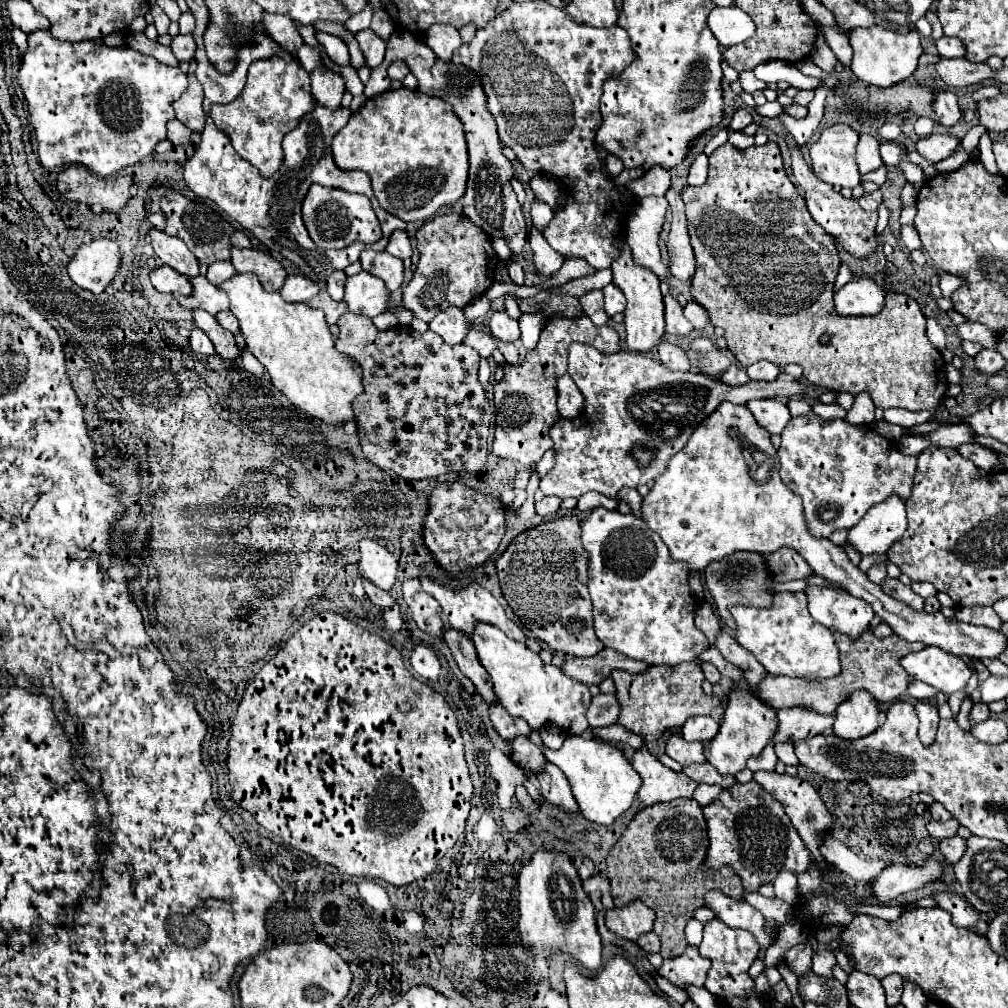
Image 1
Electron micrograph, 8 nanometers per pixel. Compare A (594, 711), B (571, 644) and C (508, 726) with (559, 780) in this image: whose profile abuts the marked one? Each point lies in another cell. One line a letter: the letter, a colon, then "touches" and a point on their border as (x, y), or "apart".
A: apart
B: apart
C: apart

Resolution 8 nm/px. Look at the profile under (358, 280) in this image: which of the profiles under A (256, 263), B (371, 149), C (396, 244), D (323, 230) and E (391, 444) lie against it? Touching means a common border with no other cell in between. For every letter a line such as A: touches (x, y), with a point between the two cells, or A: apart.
A: apart
B: apart
C: apart
D: apart
E: touches (360, 314)

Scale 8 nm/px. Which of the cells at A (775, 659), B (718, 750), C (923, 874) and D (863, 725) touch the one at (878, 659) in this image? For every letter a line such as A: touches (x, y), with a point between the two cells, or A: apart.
A: touches (815, 678)
B: touches (762, 701)
C: apart
D: touches (856, 691)

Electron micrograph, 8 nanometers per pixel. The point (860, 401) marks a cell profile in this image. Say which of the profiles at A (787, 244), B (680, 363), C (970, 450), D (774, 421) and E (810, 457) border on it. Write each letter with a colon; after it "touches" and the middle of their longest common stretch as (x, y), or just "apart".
A: touches (869, 397)
B: apart
C: apart
D: apart
E: touches (857, 424)

